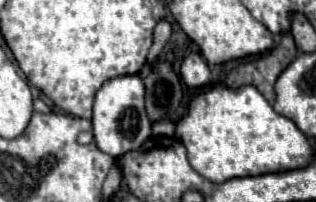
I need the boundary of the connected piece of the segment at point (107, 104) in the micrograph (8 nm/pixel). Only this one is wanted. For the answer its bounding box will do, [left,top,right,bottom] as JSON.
[92,74,150,158]

